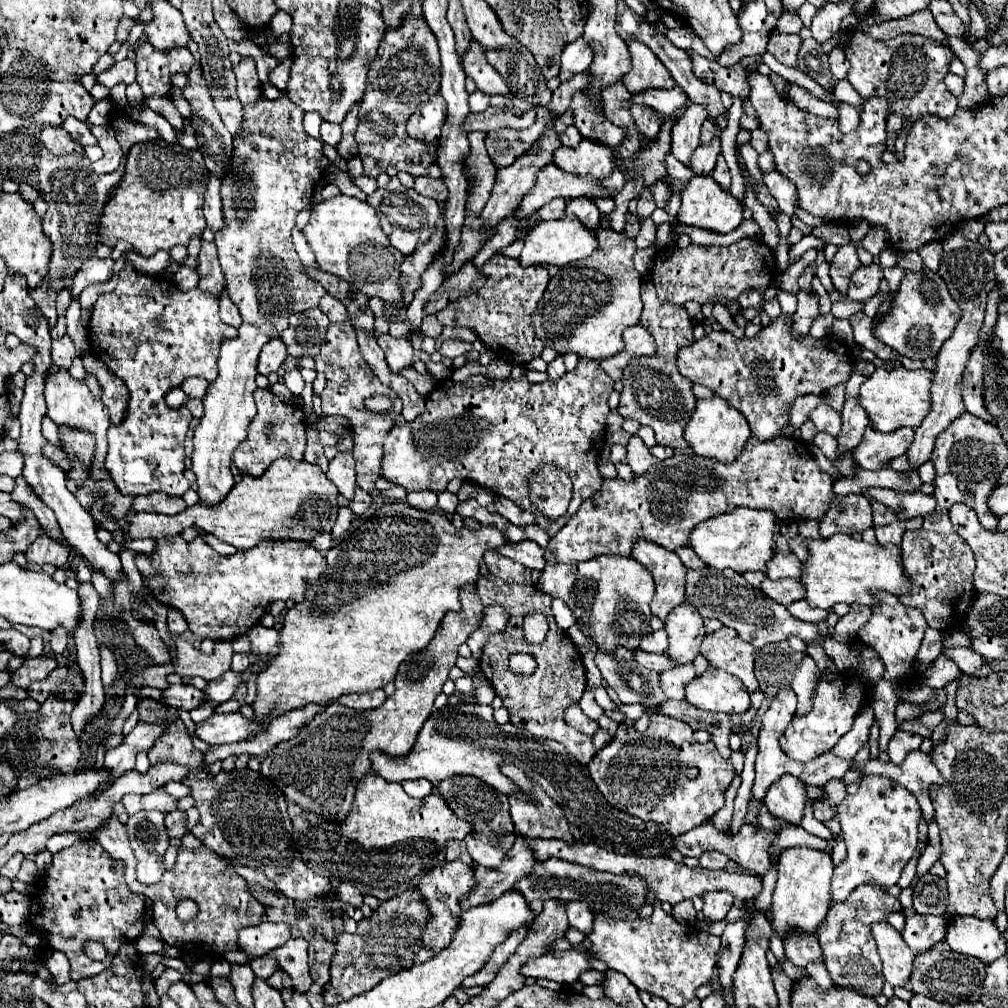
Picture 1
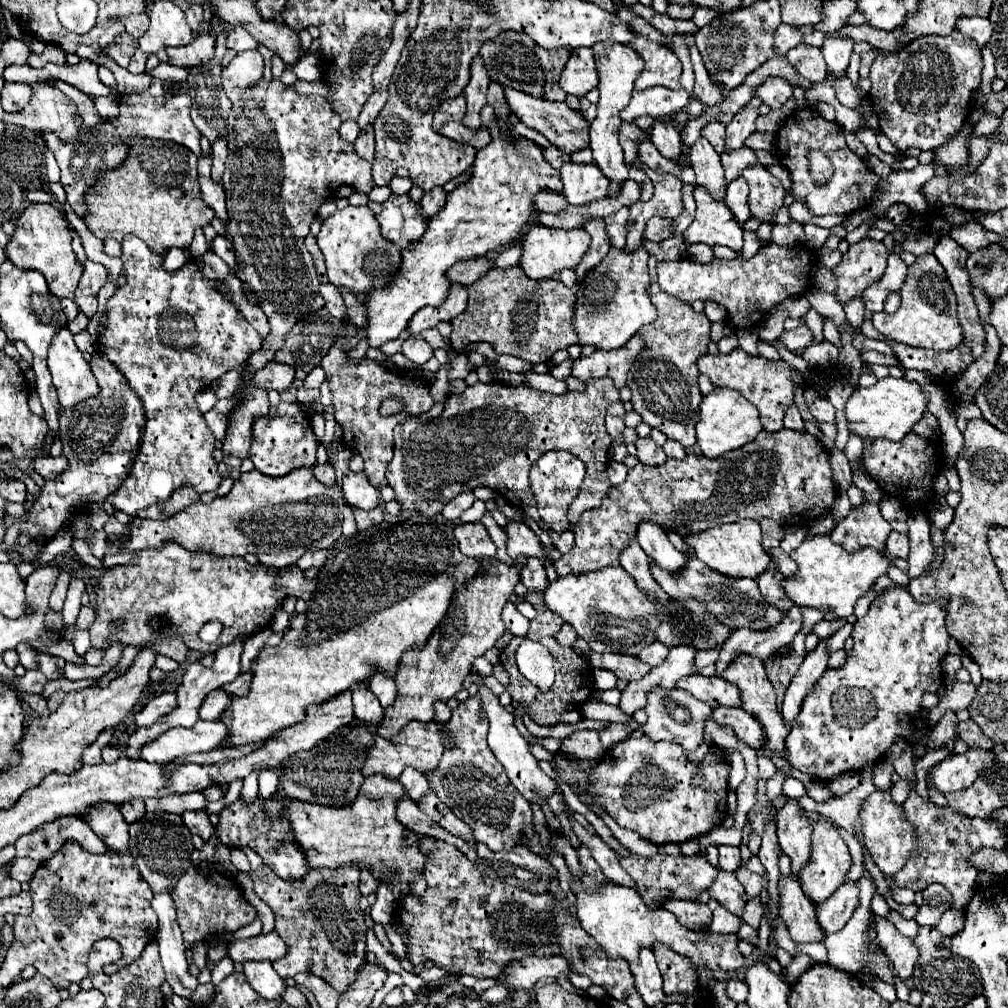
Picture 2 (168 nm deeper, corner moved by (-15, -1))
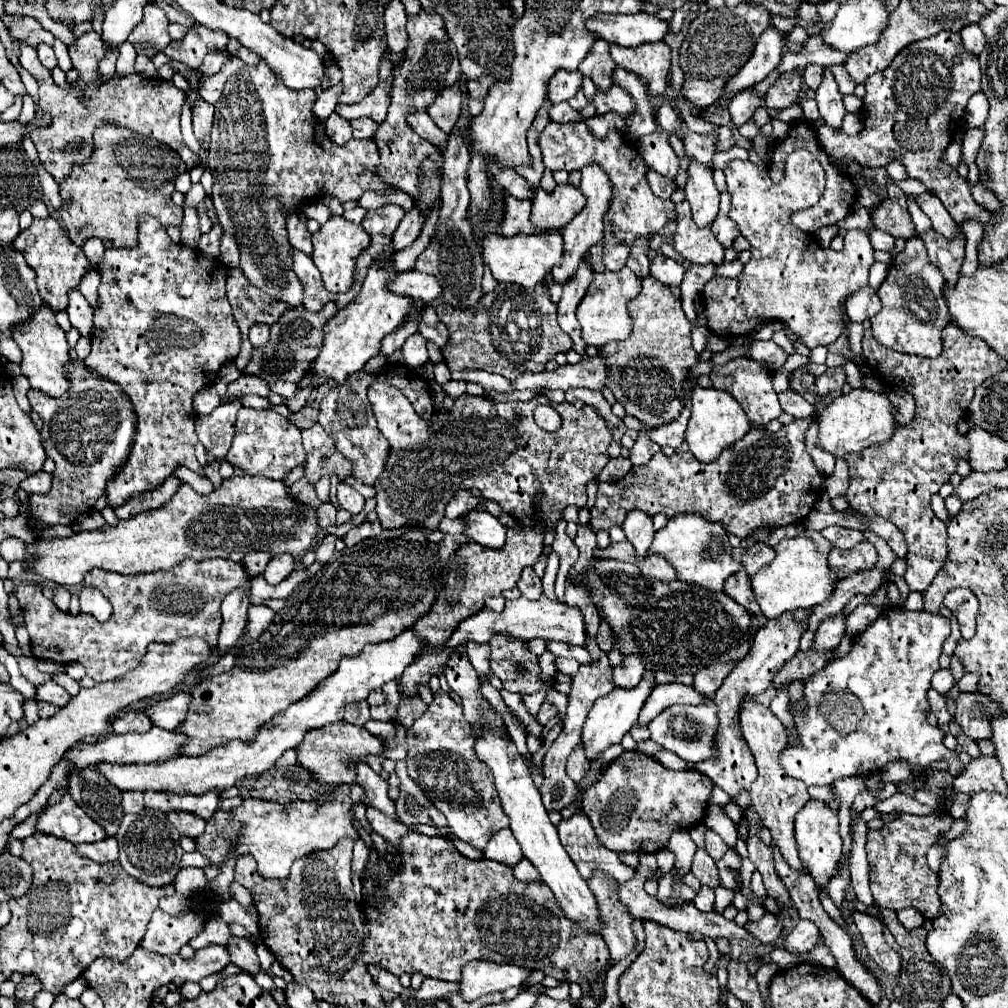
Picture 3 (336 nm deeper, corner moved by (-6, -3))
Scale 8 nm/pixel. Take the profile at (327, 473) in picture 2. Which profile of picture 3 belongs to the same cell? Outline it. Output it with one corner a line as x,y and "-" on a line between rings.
300,478
294,486
290,486
290,496
294,496
296,500
304,502
304,504
310,504
314,508
318,508
322,504
322,500
316,496
316,490
314,486
310,486
310,482
306,482
308,478

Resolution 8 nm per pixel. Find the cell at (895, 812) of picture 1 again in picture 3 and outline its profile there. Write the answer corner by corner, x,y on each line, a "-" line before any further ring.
800,920
798,926
784,940
784,948
788,952
808,952
816,946
818,936
820,936
820,932
818,932
818,926
814,926
814,922

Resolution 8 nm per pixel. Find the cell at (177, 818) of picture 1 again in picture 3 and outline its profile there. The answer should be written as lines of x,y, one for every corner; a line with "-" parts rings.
174,812
174,814
168,814
170,822
176,826
176,830
182,834
182,836
190,836
190,838
198,838
204,834
204,826
206,822
194,814
186,814
186,812

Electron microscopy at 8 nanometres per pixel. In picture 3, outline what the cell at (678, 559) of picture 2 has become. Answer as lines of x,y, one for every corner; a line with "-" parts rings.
632,510
624,524
622,530
626,532
628,542
632,542
634,550
638,554
648,554
648,548
652,544
652,536
654,536
654,528
652,528
652,518
642,514
642,510

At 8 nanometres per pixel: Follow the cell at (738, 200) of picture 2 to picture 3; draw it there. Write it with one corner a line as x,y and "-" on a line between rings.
722,192
722,198
720,198
720,212
712,224
712,230
714,230
714,236
720,240
720,244
724,248
730,248
734,238
740,236
738,232
738,226
732,218
728,218
728,210
730,210
730,194
728,192

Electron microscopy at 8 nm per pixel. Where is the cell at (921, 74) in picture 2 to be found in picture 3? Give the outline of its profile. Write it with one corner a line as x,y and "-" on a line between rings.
944,30
934,38
926,38
906,46
886,70
866,78
864,96
864,130
852,140
838,140
838,134
828,124
818,126
818,140
830,158
850,156
860,166
888,166
890,160
900,160
910,178
918,178
934,192
950,216
964,224
978,220
986,226
993,214
978,206
968,192
968,182
954,168
942,162
942,154
950,144
966,104
980,90
978,56
964,50
958,34

